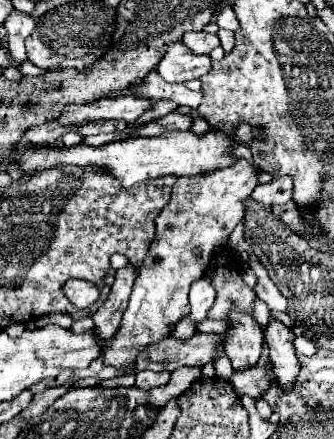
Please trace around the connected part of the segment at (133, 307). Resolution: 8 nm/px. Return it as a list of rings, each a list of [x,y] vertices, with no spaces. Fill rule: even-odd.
[[[236,159],[232,167],[208,171],[208,175],[178,177],[170,203],[156,217],[156,239],[148,251],[148,259],[140,267],[122,325],[104,351],[104,365],[132,371],[140,353],[146,353],[150,343],[166,339],[170,327],[190,313],[190,285],[204,275],[214,251],[228,243],[228,235],[244,217],[244,201],[256,185],[258,173],[246,159]],[[194,247],[202,249],[202,257],[194,255]]]

